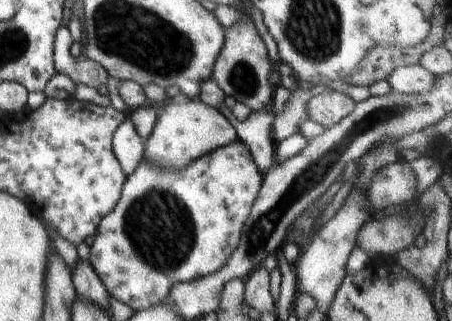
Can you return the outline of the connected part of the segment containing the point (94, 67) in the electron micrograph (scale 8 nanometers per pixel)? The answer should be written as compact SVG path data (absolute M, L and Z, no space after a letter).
M61 25L54 40L54 65L56 71L69 76L76 85L83 84L98 89L106 86L110 76L99 63L86 57L70 55L71 33Z

